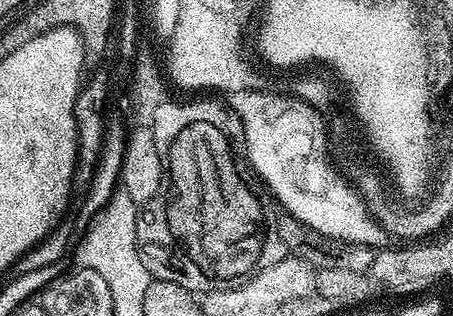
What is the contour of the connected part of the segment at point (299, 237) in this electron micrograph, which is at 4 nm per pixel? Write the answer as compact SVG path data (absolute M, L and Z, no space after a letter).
M241 137L230 138L229 144L233 150L233 160L237 166L239 177L247 185L247 189L255 197L259 197L262 212L273 222L273 231L279 238L285 242L286 252L302 259L303 262L316 269L321 270L339 270L346 273L353 271L368 272L374 265L375 251L374 248L368 247L365 243L348 243L342 239L336 239L330 235L319 233L311 229L305 223L300 223L287 208L280 206L272 191L268 190L265 182L261 180L257 170L249 163L249 154L245 151L245 141Z

